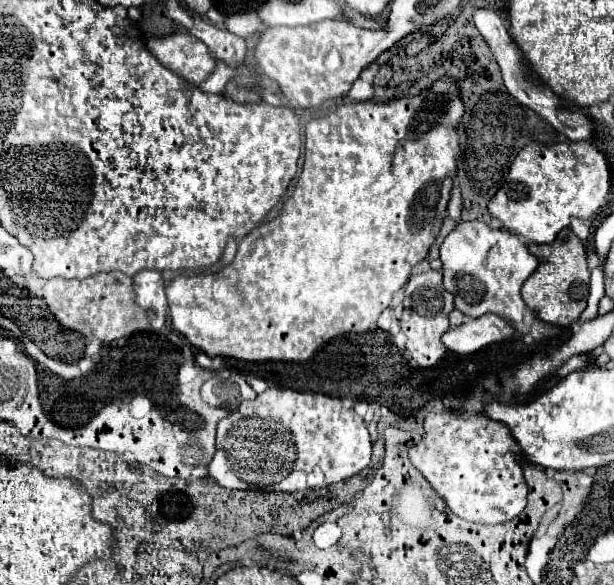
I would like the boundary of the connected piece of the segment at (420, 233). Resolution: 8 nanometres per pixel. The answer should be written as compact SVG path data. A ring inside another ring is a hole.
M440 78L432 88L422 90L414 98L398 98L388 104L380 102L356 102L338 106L334 112L314 118L306 124L306 144L304 144L304 168L294 188L292 198L284 202L284 210L278 218L268 220L256 234L244 238L238 244L238 254L230 266L216 274L198 274L198 276L176 276L166 286L166 296L170 304L172 326L182 332L196 348L204 350L208 356L232 356L246 362L264 362L264 360L284 360L284 362L306 362L320 348L320 344L344 332L366 332L376 328L376 320L384 308L390 306L392 294L400 290L408 278L414 264L426 258L436 234L446 216L446 206L450 192L454 188L454 176L458 172L458 162L462 156L456 124L464 116L464 102L460 94L460 84L454 78Z

